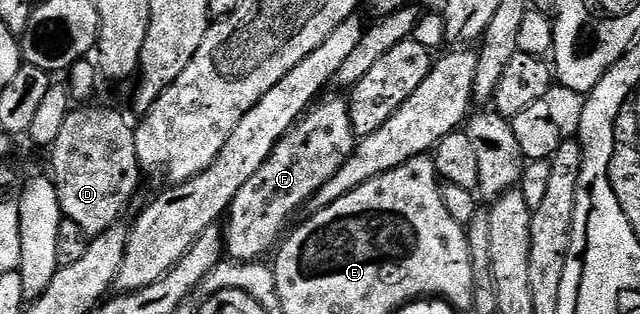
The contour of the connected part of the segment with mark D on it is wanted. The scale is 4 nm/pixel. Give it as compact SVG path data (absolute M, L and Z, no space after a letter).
M76 106L65 117L61 134L49 148L51 170L60 197L63 218L73 221L88 237L105 233L120 222L135 190L141 168L137 157L135 127L111 107Z

